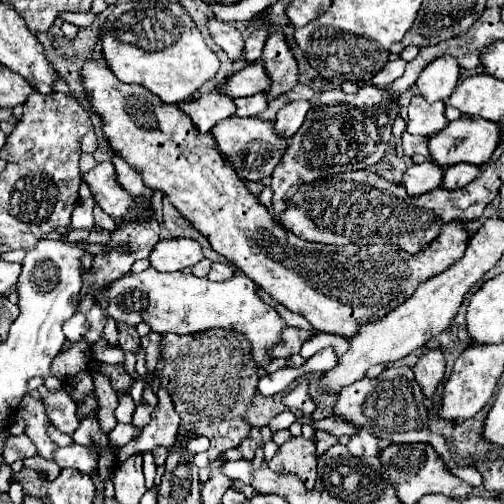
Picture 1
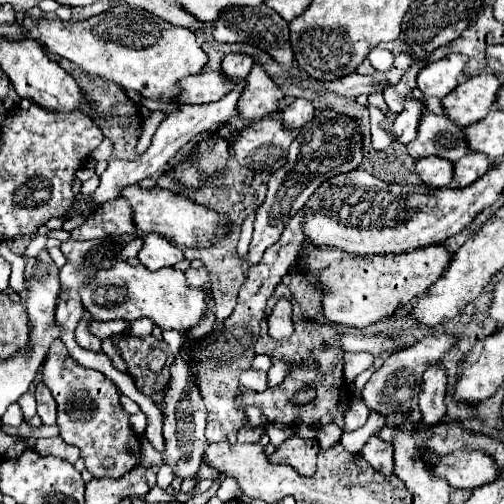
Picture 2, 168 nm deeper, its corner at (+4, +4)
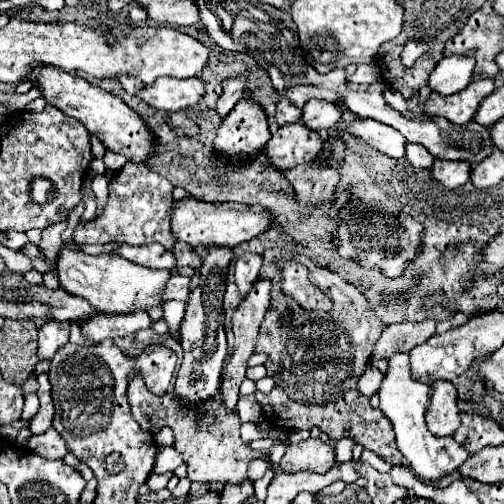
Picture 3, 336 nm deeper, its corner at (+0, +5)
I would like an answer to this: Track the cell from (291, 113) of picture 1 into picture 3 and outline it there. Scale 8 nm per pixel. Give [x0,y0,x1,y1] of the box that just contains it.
[302,99,342,131]

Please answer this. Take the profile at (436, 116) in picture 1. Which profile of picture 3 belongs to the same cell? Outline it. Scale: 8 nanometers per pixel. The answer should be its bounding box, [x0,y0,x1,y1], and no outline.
[346,119,406,159]

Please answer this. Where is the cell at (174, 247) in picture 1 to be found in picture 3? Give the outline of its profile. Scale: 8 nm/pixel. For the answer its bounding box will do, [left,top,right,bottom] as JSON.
[116,243,176,269]

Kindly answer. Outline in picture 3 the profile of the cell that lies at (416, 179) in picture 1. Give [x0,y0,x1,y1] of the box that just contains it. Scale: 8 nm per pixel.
[430,159,470,189]

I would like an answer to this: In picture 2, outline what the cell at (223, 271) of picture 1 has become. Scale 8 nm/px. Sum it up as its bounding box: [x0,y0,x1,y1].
[186,266,208,288]

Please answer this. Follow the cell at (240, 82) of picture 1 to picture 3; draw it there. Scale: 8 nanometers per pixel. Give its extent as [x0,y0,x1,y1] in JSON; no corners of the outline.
[138,77,206,111]

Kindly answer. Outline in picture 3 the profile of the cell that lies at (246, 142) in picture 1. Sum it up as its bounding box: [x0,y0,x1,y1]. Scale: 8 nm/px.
[264,123,328,171]

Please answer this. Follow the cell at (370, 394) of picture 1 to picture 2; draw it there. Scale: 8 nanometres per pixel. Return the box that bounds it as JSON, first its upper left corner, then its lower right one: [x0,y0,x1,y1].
[362,332,458,428]

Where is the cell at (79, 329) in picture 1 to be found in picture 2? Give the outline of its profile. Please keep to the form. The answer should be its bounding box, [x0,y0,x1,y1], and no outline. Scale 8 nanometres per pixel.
[90,320,130,340]

